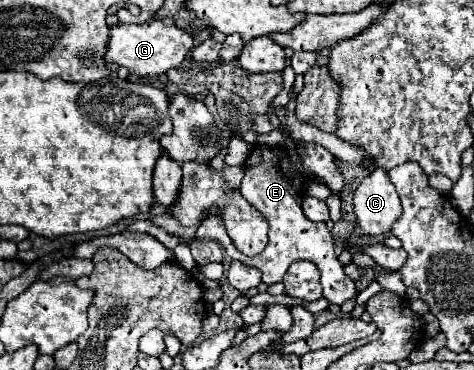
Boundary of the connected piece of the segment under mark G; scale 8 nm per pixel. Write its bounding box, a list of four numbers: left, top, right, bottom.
[105,17,193,77]

